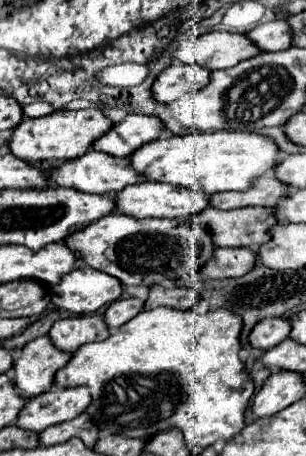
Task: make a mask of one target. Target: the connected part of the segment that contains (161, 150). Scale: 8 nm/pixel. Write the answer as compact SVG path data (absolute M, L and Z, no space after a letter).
M193 132L187 136L159 138L137 148L131 156L131 168L153 182L177 188L201 186L207 194L225 190L247 190L251 180L271 170L279 150L271 138L247 132Z

